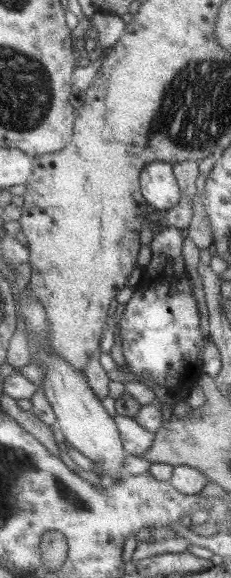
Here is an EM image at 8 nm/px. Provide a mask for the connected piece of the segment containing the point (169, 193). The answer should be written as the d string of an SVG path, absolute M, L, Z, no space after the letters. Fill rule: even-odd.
M153 161L144 165L138 182L144 200L155 209L156 215L174 206L182 196L170 163Z

